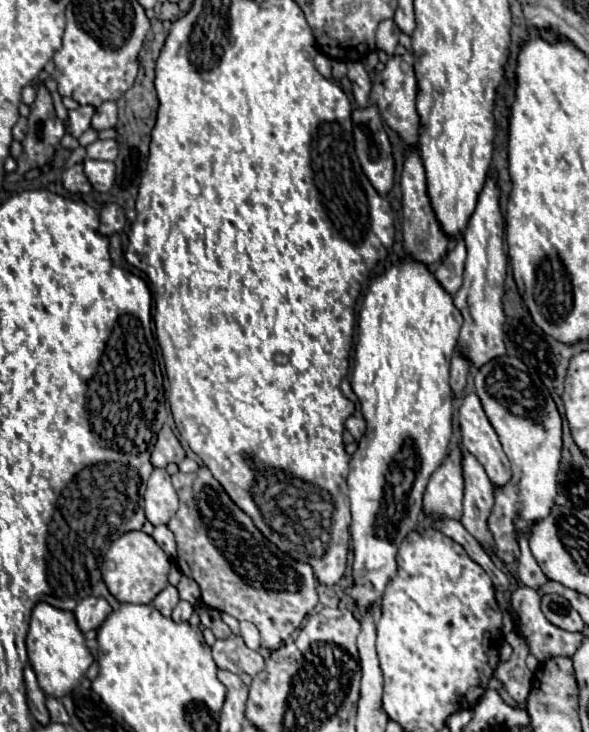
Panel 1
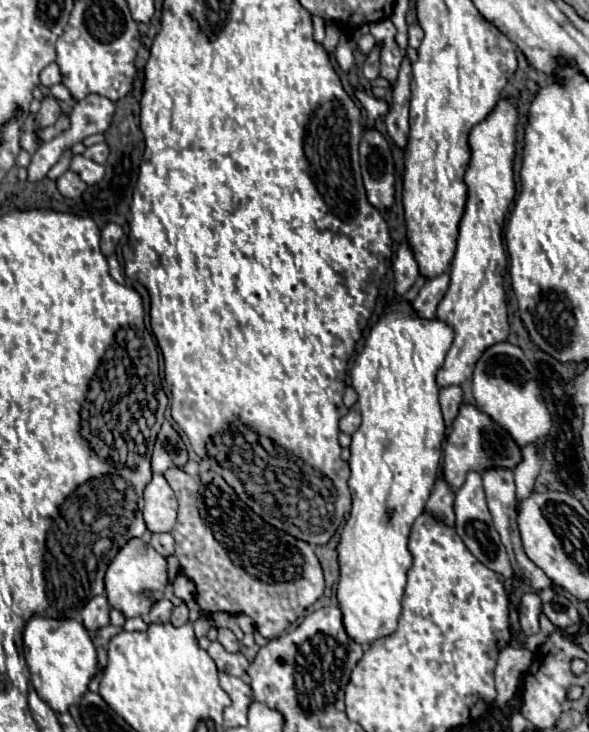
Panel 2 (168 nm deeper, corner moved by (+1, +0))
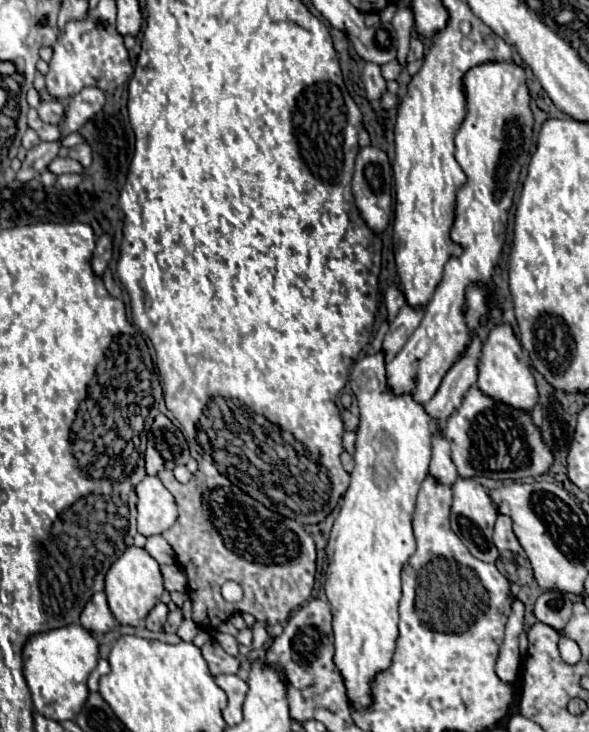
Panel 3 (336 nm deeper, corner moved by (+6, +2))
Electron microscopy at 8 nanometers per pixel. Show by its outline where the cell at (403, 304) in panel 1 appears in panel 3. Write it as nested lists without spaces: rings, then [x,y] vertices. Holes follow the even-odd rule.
[[[385,351],[365,355],[357,361],[349,375],[349,387],[359,403],[359,429],[355,439],[355,469],[351,471],[351,485],[343,495],[339,517],[333,523],[327,543],[327,579],[325,593],[333,611],[335,635],[335,663],[345,679],[347,697],[357,707],[367,707],[369,687],[375,671],[387,669],[397,641],[397,607],[401,599],[401,569],[415,553],[415,537],[411,517],[415,509],[417,491],[427,477],[431,461],[431,417],[425,407],[415,401],[415,391],[395,395],[385,377]]]

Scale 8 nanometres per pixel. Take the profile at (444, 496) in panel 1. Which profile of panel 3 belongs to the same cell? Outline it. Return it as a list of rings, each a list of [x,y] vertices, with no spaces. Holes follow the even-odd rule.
[[[475,385],[465,393],[463,403],[449,415],[445,435],[451,443],[451,459],[461,477],[525,479],[541,475],[551,467],[551,451],[543,447],[541,433],[533,427],[531,415],[507,405],[503,415],[503,403],[487,399]]]

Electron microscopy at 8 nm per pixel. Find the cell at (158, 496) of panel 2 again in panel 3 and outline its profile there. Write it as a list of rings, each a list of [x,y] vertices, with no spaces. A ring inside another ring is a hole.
[[[145,477],[137,485],[137,529],[141,535],[159,535],[177,519],[177,503],[159,477]]]

